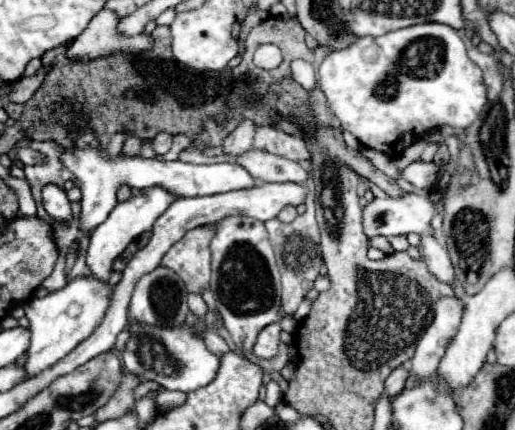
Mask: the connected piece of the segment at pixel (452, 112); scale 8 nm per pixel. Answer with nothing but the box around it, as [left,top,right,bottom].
[319,23,487,157]

